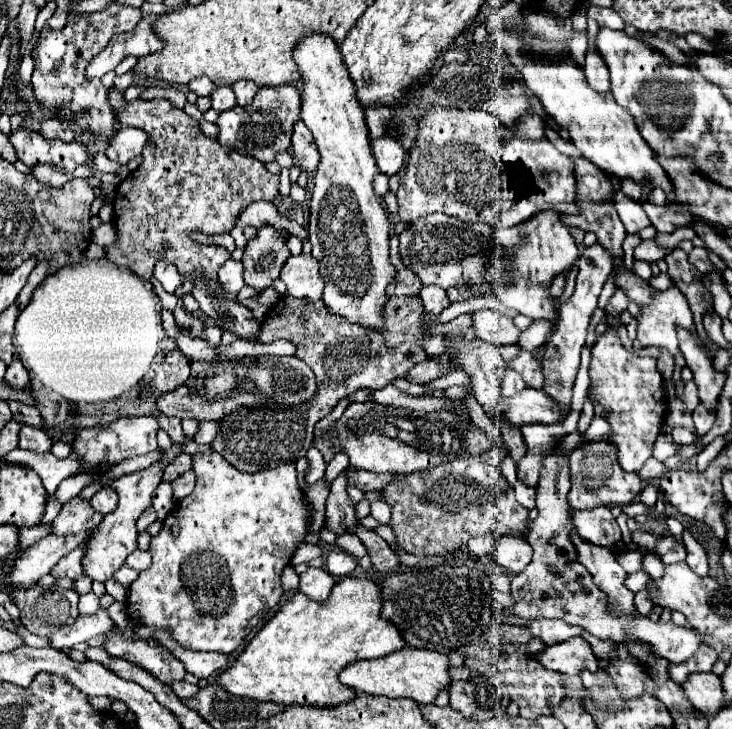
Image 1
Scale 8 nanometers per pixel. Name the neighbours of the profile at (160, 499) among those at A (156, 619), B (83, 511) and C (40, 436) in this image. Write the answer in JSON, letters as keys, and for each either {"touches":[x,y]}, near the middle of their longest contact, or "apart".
{"A":{"touches":[170,511]},"B":"apart","C":"apart"}

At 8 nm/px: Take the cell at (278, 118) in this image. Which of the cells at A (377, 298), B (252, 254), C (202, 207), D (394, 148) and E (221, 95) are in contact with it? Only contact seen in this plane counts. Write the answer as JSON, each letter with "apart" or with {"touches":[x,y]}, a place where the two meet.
{"A":{"touches":[300,103]},"B":"apart","C":{"touches":[238,151]},"D":"apart","E":{"touches":[228,109]}}

